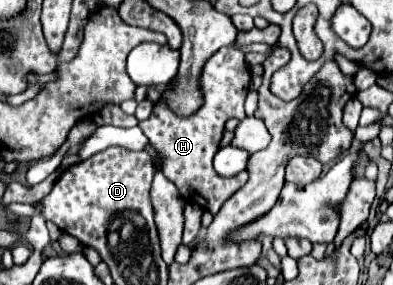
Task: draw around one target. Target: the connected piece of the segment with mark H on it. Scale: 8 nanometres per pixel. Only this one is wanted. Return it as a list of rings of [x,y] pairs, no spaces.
[[[227,46],[217,50],[203,66],[201,74],[203,92],[205,92],[205,104],[189,118],[179,118],[173,112],[159,108],[159,102],[153,106],[153,112],[147,120],[139,122],[139,128],[149,138],[151,146],[161,156],[161,170],[163,174],[179,188],[181,196],[187,202],[193,202],[201,206],[203,210],[209,210],[211,214],[217,214],[217,210],[223,206],[225,200],[229,200],[243,184],[247,182],[247,170],[233,176],[223,178],[213,170],[213,156],[219,150],[219,140],[225,130],[225,122],[229,118],[245,118],[243,102],[249,90],[251,74],[247,70],[243,52]]]

